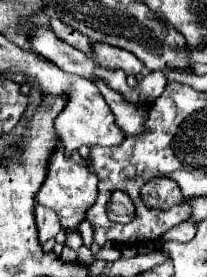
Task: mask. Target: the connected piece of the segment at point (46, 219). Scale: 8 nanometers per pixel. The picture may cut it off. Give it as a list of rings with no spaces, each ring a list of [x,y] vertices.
[[[41,204],[35,206],[35,222],[39,228],[39,242],[41,244],[45,244],[49,238],[53,238],[61,230],[57,214],[53,210],[41,206]]]

